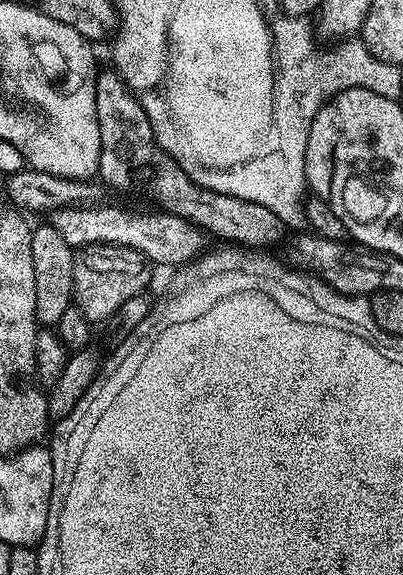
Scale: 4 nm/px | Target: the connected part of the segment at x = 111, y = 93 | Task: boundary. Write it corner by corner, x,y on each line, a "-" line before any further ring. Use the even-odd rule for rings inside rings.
98,71
95,86
95,114
99,118
101,147
97,167
99,180
117,192
146,196
153,203
150,205
191,221
210,237
218,236
221,242
246,250
273,250
269,248
284,242
287,226
283,218
275,214
275,210
267,210
267,206
259,206
259,202
247,202
212,192
189,178
177,165
175,158
167,155
164,147
153,139
151,122
143,106
134,98
129,85
121,81
116,71
108,71

